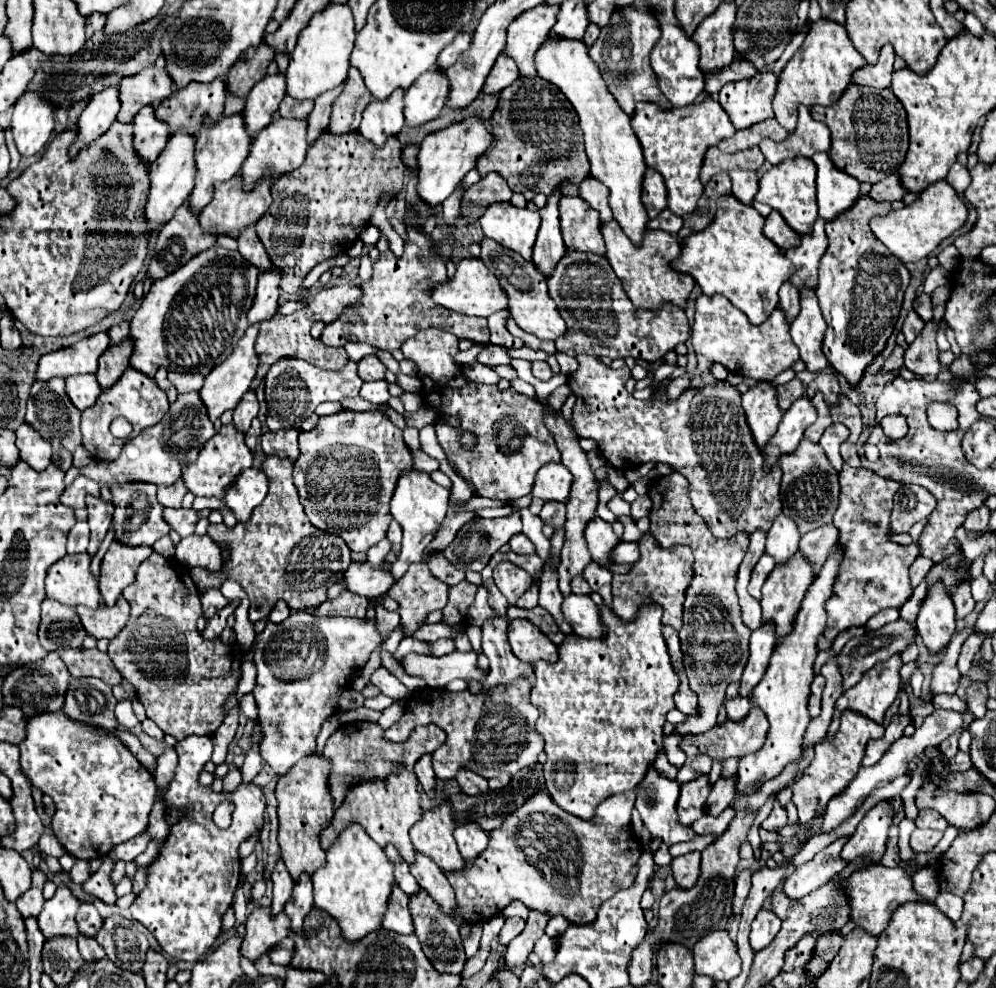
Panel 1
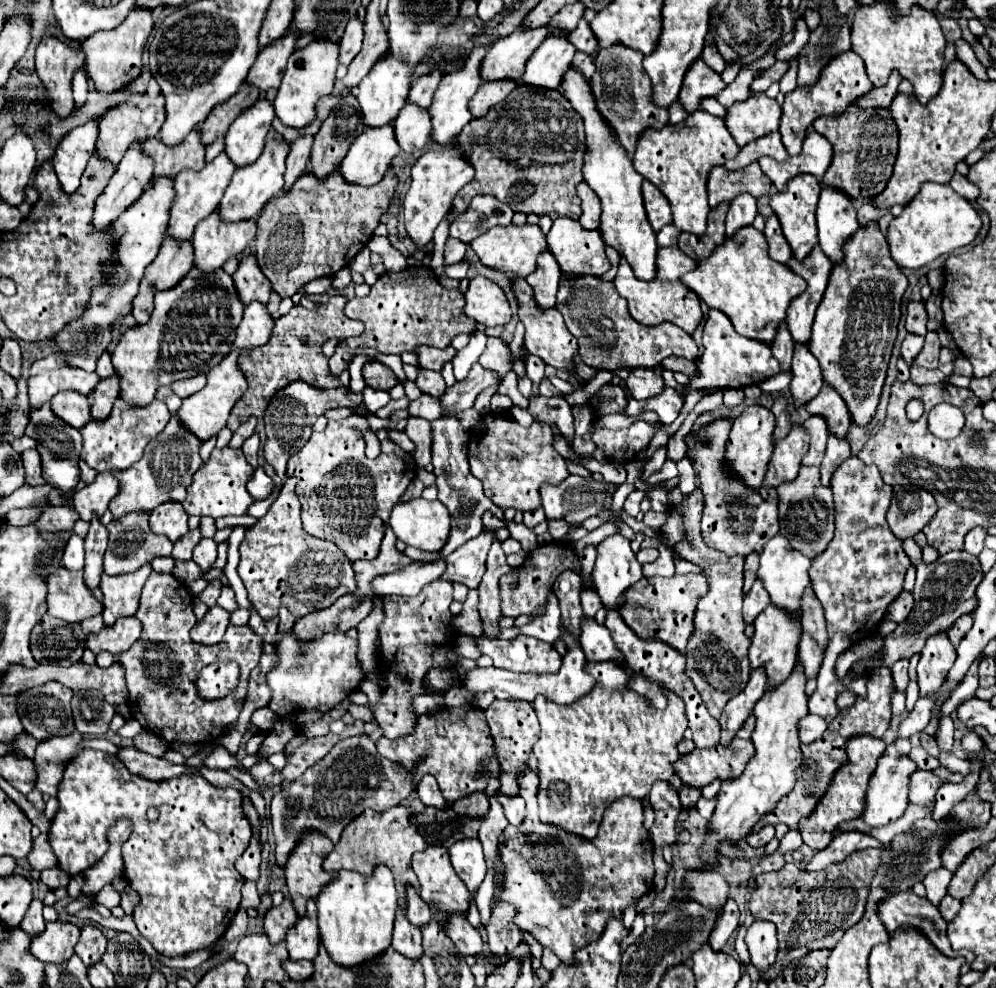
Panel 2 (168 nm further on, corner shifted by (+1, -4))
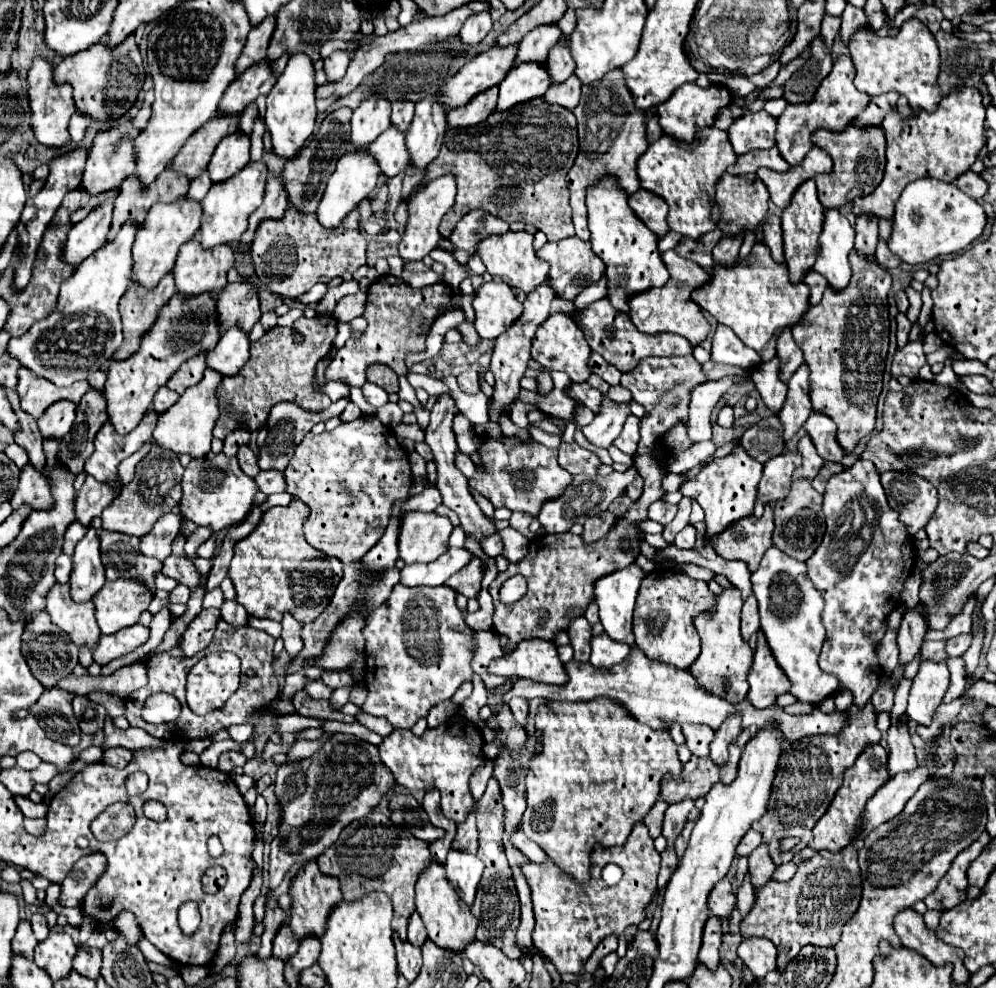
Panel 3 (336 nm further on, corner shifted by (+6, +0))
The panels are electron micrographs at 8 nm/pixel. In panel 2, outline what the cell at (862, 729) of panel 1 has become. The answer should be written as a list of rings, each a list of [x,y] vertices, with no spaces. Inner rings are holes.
[[[854,737],[848,741],[848,761],[832,779],[830,789],[826,791],[826,795],[822,797],[822,801],[818,803],[818,807],[814,809],[814,813],[808,819],[800,821],[800,833],[804,843],[814,849],[814,851],[822,851],[824,847],[830,845],[832,841],[832,833],[838,829],[840,823],[862,817],[864,807],[866,807],[866,789],[868,789],[868,779],[876,769],[876,763],[880,759],[880,755],[884,755],[886,751],[886,743],[882,739],[874,739],[874,737]]]

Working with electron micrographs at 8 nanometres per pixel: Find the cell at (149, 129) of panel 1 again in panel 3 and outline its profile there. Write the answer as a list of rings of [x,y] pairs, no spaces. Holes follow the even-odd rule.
[[[113,203],[97,205],[83,221],[75,223],[65,243],[65,259],[71,265],[79,265],[87,255],[93,255],[105,241],[111,227]]]

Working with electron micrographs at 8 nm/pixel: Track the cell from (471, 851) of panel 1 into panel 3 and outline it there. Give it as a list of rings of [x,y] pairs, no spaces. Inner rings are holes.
[[[451,849],[447,855],[447,861],[445,861],[445,869],[447,869],[447,879],[451,879],[459,897],[467,905],[471,905],[475,899],[477,885],[481,881],[483,863],[467,851]]]

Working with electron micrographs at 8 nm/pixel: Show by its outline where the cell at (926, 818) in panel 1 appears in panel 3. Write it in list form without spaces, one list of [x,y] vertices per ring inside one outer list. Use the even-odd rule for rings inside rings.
[[[847,845],[845,849],[833,853],[833,851],[819,851],[797,865],[797,873],[789,881],[777,881],[769,879],[767,885],[761,889],[755,889],[755,903],[749,909],[747,917],[741,921],[741,935],[759,935],[767,937],[775,943],[779,955],[777,955],[777,967],[783,969],[805,945],[819,945],[819,947],[833,947],[839,941],[841,927],[853,917],[861,901],[861,871],[857,863],[857,849],[853,845]]]

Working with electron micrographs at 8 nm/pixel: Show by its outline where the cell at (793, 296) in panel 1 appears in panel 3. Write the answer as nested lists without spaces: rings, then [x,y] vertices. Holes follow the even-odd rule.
[[[773,357],[767,363],[761,363],[759,369],[751,371],[751,379],[755,383],[755,389],[761,393],[765,405],[777,413],[785,401],[787,395],[787,385],[779,377],[779,363],[781,359]]]

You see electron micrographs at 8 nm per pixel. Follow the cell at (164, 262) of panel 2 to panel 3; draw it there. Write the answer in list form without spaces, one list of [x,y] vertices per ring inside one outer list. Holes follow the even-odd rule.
[[[169,271],[153,289],[139,287],[133,281],[127,293],[121,299],[121,317],[123,317],[123,345],[115,351],[113,359],[127,359],[139,349],[139,339],[151,329],[157,319],[161,305],[165,305],[175,293],[173,271]]]

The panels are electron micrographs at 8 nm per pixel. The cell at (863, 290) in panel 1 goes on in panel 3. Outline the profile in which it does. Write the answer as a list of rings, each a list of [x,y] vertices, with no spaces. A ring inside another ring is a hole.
[[[855,249],[849,253],[849,263],[853,269],[853,277],[843,291],[835,291],[827,287],[819,305],[811,307],[801,323],[793,327],[793,337],[799,343],[805,363],[811,369],[811,403],[815,411],[827,413],[837,425],[839,445],[849,453],[855,449],[861,437],[869,435],[875,427],[875,409],[881,393],[881,379],[885,369],[885,357],[889,349],[889,303],[887,295],[891,291],[891,273],[883,269],[879,263],[865,259]]]

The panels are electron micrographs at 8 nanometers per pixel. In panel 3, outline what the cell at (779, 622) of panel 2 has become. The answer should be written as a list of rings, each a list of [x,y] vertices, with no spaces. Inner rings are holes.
[[[757,631],[755,657],[753,657],[753,665],[749,669],[747,679],[749,679],[747,699],[757,709],[771,707],[775,703],[775,699],[781,693],[787,693],[791,687],[791,681],[787,679],[785,671],[781,671],[779,663],[775,661],[763,631]]]

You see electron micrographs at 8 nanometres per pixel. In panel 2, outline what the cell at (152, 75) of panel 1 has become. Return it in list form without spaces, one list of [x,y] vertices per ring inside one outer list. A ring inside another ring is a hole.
[[[132,95],[132,99],[124,105],[118,105],[114,109],[108,109],[106,115],[100,119],[98,129],[98,141],[96,141],[96,153],[98,159],[110,161],[114,167],[120,163],[120,159],[124,157],[124,151],[128,151],[128,147],[132,147],[132,143],[144,143],[144,139],[156,137],[162,123],[166,119],[166,111],[164,111],[164,97],[148,97],[148,95]]]

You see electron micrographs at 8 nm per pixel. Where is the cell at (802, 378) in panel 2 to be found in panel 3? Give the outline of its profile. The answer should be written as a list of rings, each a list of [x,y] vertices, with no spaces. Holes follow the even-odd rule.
[[[803,363],[789,379],[789,393],[779,411],[779,419],[783,425],[785,441],[791,439],[799,427],[807,421],[811,413],[811,397],[809,397],[809,367]]]

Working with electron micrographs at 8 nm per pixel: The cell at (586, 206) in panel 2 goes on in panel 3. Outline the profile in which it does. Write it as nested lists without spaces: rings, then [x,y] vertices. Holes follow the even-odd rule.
[[[617,67],[603,75],[601,81],[589,83],[583,87],[579,105],[573,109],[577,117],[579,131],[579,155],[575,165],[567,173],[567,187],[571,191],[571,209],[575,233],[581,239],[589,239],[587,229],[587,207],[585,207],[585,189],[597,181],[601,175],[615,175],[619,185],[633,195],[641,185],[637,179],[635,163],[643,151],[647,151],[647,113],[637,109],[633,103],[633,93],[625,83],[625,73]]]

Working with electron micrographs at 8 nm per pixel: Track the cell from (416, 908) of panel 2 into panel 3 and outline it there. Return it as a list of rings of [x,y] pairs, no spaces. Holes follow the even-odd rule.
[[[415,911],[411,917],[409,917],[409,929],[407,929],[407,939],[413,943],[413,945],[423,945],[423,941],[427,939],[427,931],[425,931],[425,925],[419,917],[419,913]]]

